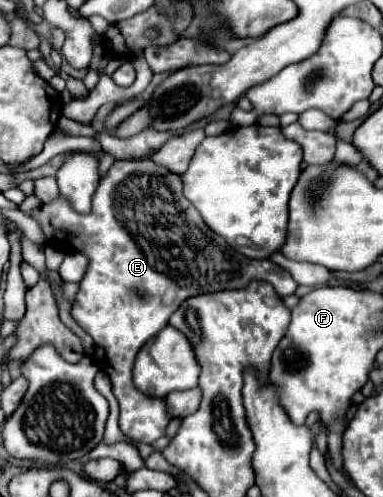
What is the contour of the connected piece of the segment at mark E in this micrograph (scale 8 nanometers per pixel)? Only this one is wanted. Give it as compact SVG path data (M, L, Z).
M151 158L115 160L107 174L101 178L93 194L91 212L87 216L71 212L71 204L67 204L63 196L57 196L55 200L31 210L31 218L41 226L45 238L59 240L59 232L63 232L69 240L69 248L75 248L67 252L83 252L89 258L87 272L79 282L79 292L75 296L71 316L95 340L95 362L111 378L113 394L121 408L121 432L145 444L151 444L153 440L163 436L165 426L169 424L167 406L165 400L147 398L145 394L135 390L131 370L139 348L167 326L169 316L179 308L179 304L203 292L239 290L245 288L251 280L269 282L279 296L289 296L299 286L285 268L273 264L271 260L251 260L235 252L229 244L225 244L223 238L219 238L219 234L211 232L209 242L209 228L203 224L203 218L199 216L195 206L183 196L181 176L175 176L175 172L167 172L167 168L155 164Z

